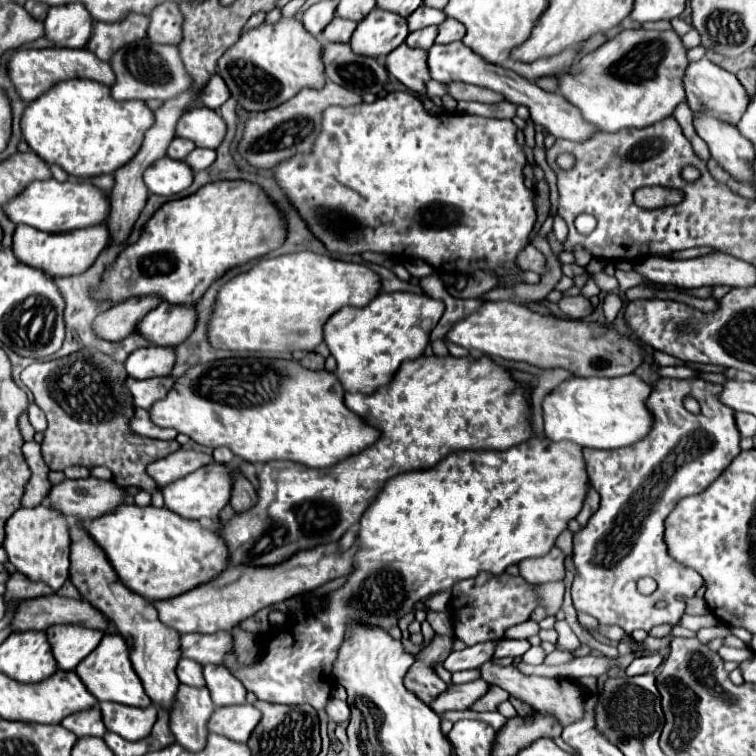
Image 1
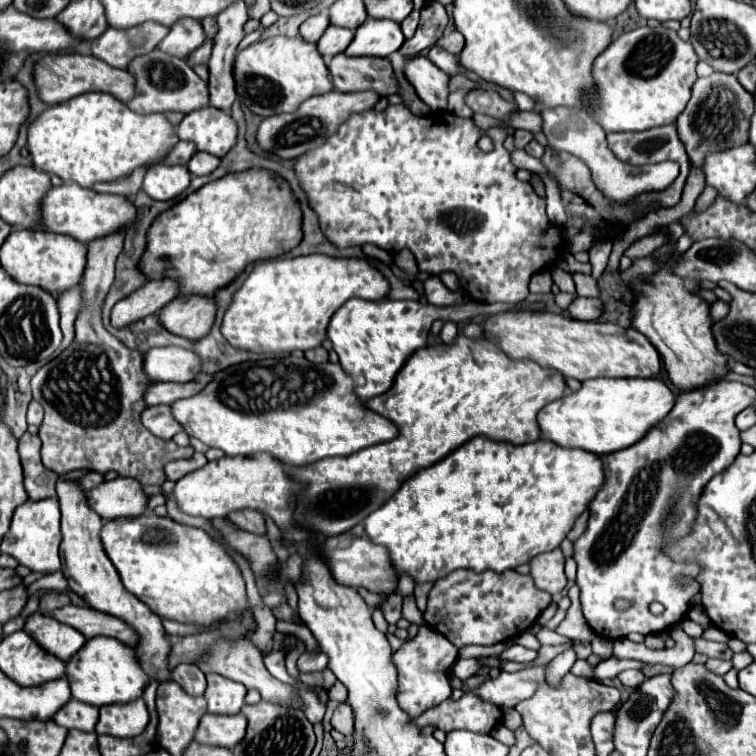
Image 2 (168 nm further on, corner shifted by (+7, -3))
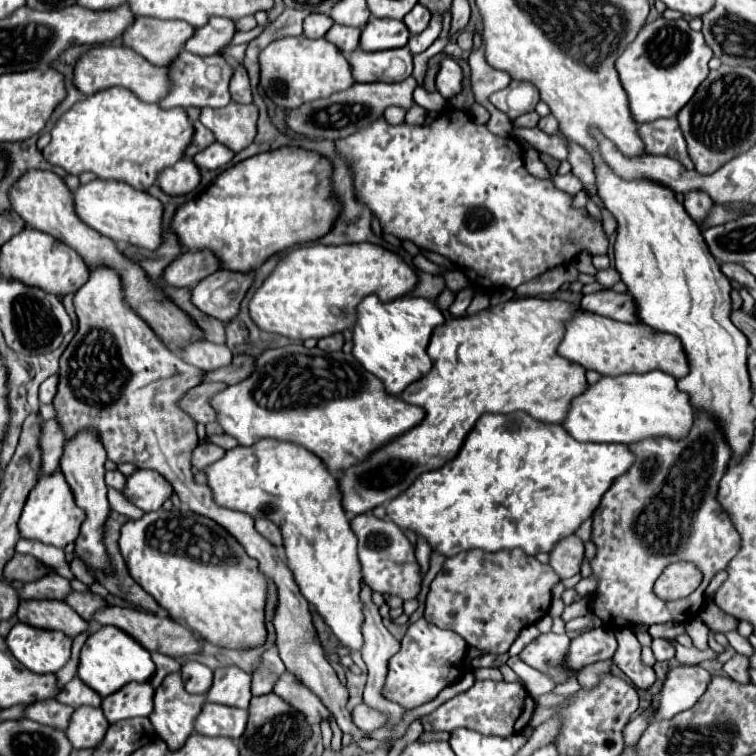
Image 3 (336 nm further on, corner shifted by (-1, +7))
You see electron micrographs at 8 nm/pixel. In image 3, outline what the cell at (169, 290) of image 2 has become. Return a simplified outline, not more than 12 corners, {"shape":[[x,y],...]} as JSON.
{"shape":[[210,250],[184,252],[164,272],[172,286],[196,286],[220,270]]}

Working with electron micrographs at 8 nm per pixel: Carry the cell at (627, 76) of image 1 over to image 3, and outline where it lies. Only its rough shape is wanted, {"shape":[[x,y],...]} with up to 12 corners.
{"shape":[[684,18],[648,22],[616,70],[634,120],[676,116],[712,50]]}

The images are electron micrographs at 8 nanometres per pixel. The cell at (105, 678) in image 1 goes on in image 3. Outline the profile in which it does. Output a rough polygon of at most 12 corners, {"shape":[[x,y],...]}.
{"shape":[[116,626],[90,634],[78,676],[102,698],[154,674],[150,652]]}

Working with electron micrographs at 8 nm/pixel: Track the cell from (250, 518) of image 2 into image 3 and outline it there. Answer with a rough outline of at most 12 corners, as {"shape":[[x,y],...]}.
{"shape":[[256,520],[256,530],[282,548],[280,528],[270,520]]}

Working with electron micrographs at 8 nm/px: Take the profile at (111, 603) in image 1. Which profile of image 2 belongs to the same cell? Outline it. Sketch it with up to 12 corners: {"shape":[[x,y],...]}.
{"shape":[[58,480],[68,588],[126,622],[142,670],[170,680],[170,642],[128,594],[100,542],[102,518]]}

